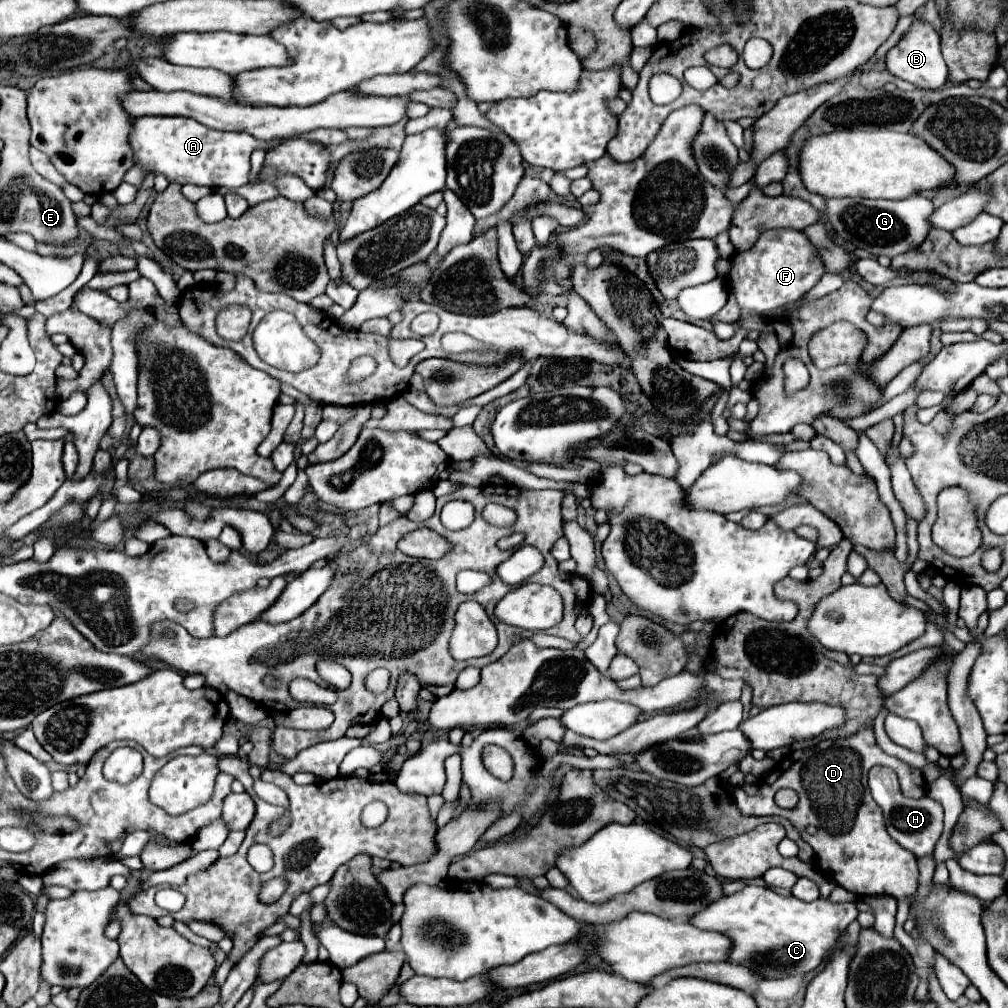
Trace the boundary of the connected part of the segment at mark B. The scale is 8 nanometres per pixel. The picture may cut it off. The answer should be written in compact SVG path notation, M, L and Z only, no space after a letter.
M915 17L909 33L889 51L887 55L887 69L899 79L905 79L921 89L941 89L949 79L949 69L941 55L941 39L939 33L933 29L931 23Z

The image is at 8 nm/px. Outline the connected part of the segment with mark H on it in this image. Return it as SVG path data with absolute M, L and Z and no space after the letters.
M873 767L869 771L869 787L871 787L873 799L877 801L877 805L881 807L881 811L885 815L885 825L887 825L889 835L899 845L909 849L917 859L933 853L933 847L943 833L943 807L927 795L921 799L903 797L903 793L899 789L899 781L895 779L893 769L889 769L889 767Z

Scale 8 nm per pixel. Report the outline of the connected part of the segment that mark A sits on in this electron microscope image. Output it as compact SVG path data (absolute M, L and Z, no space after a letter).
M137 117L133 119L133 133L131 133L131 145L137 157L137 163L145 165L151 173L163 173L169 181L177 181L179 185L193 183L193 185L207 185L211 189L215 187L227 187L237 189L245 183L249 183L249 157L255 149L268 151L276 147L283 139L260 141L249 133L235 133L235 131L215 131L205 125L201 125L195 119L189 117Z

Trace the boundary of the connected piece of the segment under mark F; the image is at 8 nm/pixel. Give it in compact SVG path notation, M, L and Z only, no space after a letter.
M769 229L759 235L747 251L735 253L731 269L725 277L725 287L735 295L743 321L747 315L769 315L771 311L799 301L813 289L825 273L825 265L817 247L797 229Z

